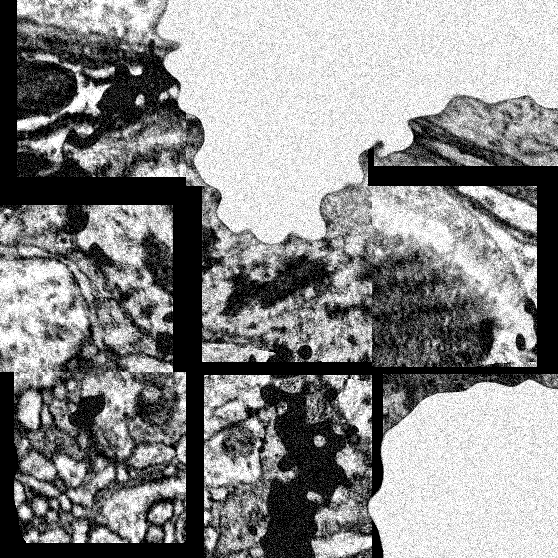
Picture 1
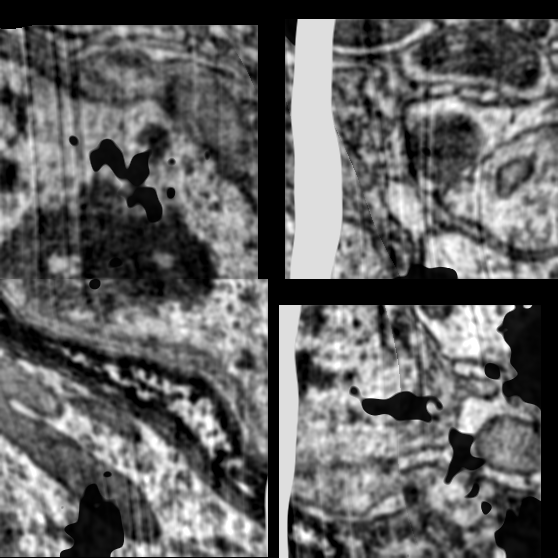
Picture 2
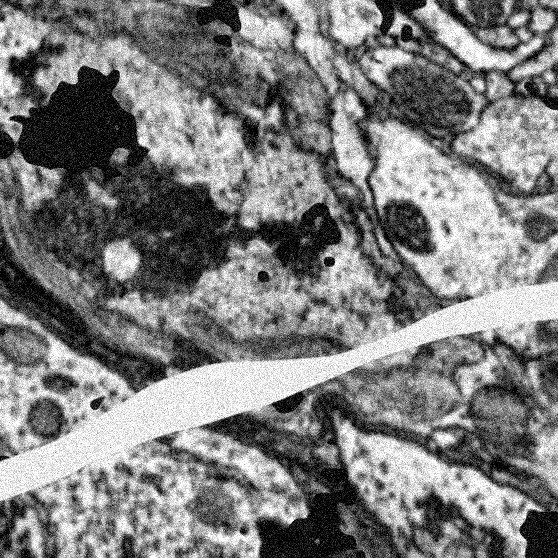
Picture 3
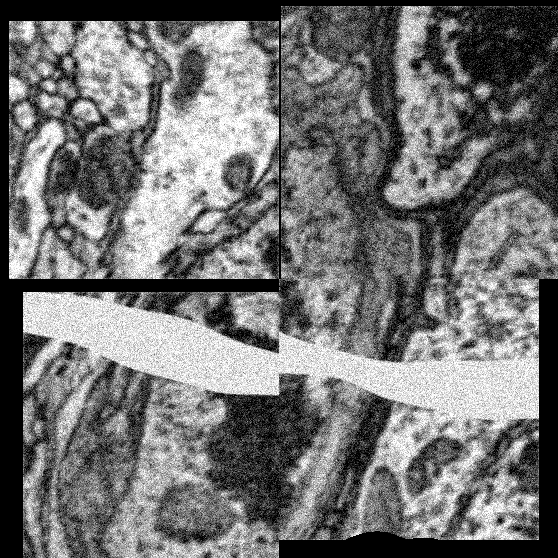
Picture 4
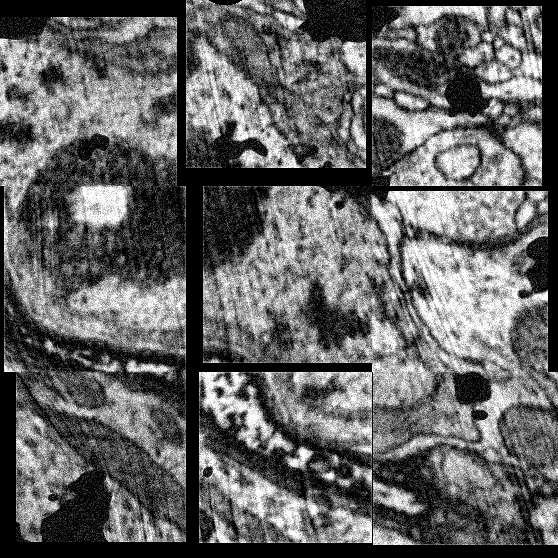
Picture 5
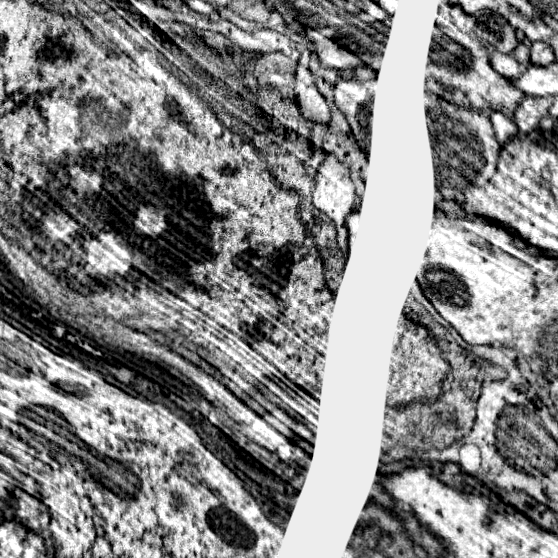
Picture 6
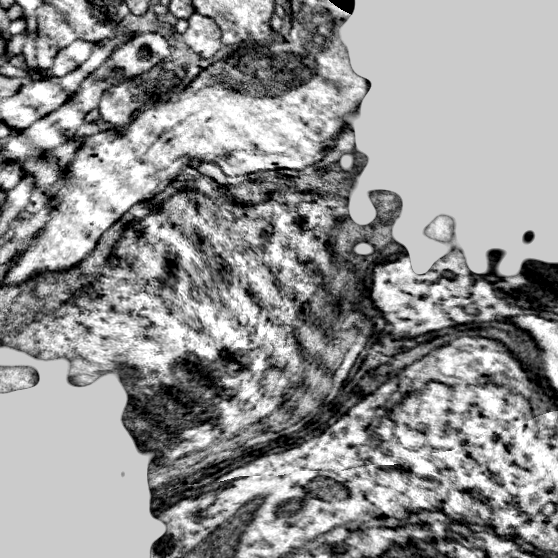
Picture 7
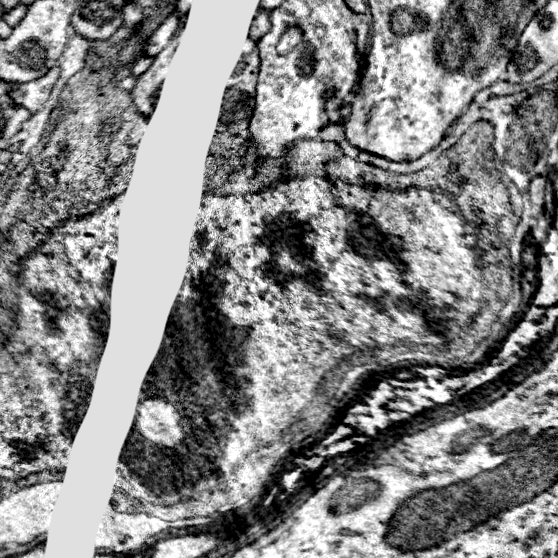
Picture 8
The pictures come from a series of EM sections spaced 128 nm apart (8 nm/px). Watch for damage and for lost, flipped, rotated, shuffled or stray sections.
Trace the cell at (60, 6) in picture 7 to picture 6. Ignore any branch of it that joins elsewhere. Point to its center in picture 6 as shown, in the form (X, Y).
(491, 31)

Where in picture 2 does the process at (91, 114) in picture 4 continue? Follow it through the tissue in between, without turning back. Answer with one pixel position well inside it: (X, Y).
(479, 52)

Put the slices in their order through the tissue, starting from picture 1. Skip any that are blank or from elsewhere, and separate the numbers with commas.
1, 8, 5, 2, 6, 3, 4, 7

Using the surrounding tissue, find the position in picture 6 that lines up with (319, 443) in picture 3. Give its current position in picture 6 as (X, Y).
(273, 444)

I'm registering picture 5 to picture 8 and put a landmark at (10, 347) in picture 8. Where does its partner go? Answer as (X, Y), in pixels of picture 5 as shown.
(118, 73)

